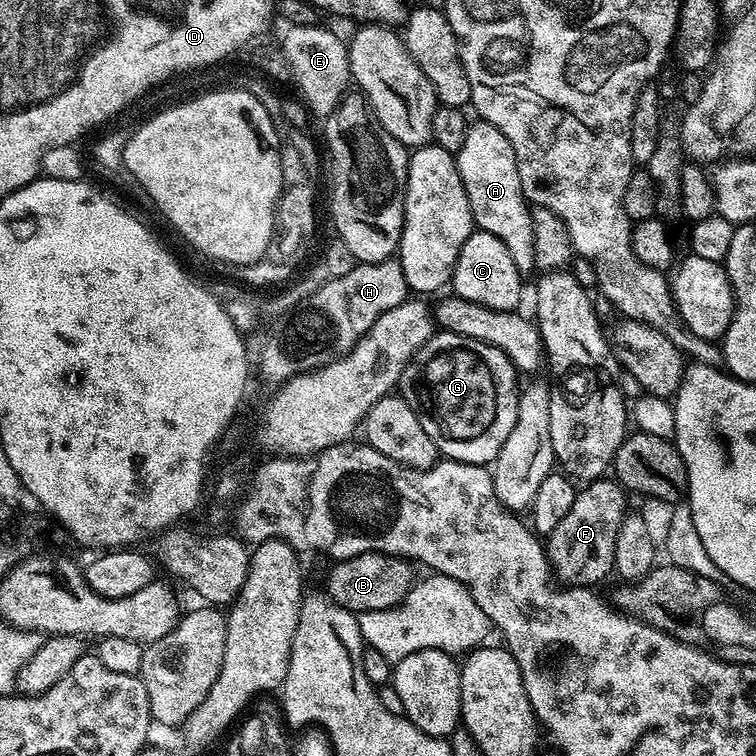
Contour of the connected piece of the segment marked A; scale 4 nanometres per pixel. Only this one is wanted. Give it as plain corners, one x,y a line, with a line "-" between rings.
477,119
469,123
466,142
462,142
462,150
455,153
455,158
462,186
466,186
466,198
470,202
475,227
494,234
494,238
498,238
498,242
510,250
510,259
521,274
531,273
536,266
532,208
524,198
514,150
510,142
506,142
506,134
485,120

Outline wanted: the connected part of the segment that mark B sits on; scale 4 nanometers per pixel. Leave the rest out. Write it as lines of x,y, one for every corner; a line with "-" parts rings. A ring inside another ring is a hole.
364,552
360,556
350,556
347,560
341,560
331,566
333,568
328,576
327,593
332,600
353,614
398,607
418,580
417,574
412,573
413,565
405,557
385,556
382,552

